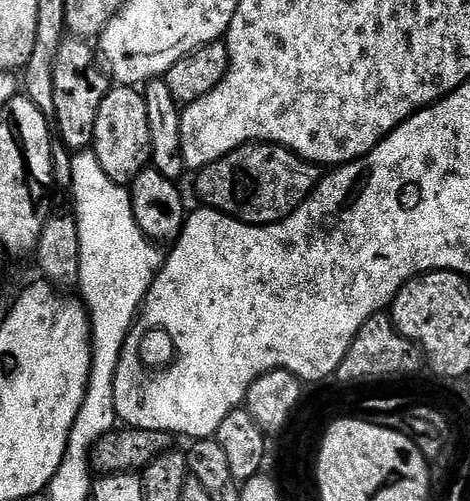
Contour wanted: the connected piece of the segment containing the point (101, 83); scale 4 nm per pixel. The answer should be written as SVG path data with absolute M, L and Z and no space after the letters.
M85 40L62 42L55 64L55 134L56 137L57 134L61 137L62 144L69 152L80 152L92 147L99 104L103 104L107 92L111 89L110 79L99 65L94 47L92 50L89 46L92 45Z

